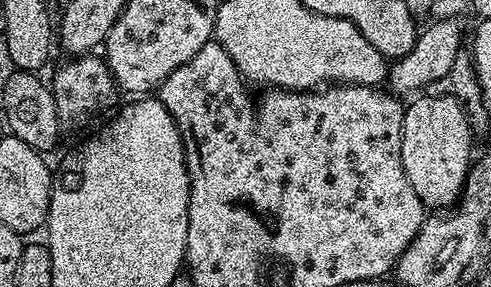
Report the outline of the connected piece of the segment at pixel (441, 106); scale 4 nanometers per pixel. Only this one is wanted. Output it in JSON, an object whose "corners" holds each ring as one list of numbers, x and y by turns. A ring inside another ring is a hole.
{"corners":[[420,94,412,102,404,109,402,126,402,166,406,170,406,178,425,209,451,209,461,199,474,160,472,128,463,106,451,94]]}

